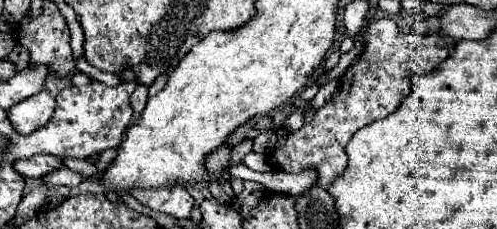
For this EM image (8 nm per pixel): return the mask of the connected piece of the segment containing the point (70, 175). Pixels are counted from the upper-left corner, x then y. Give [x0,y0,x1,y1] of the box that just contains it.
[41,167,87,187]

